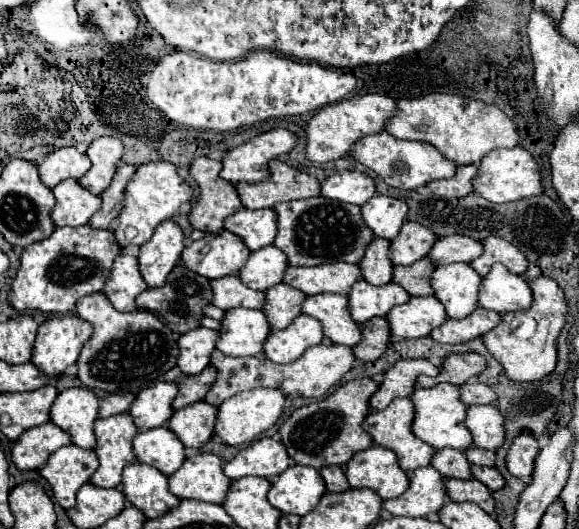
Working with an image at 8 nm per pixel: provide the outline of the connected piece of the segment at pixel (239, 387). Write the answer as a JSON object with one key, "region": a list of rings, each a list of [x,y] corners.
{"region":[[[314,345],[310,349],[306,349],[302,353],[300,359],[296,359],[294,363],[288,365],[276,365],[268,359],[264,359],[262,355],[254,355],[254,357],[228,357],[222,351],[214,349],[210,355],[210,365],[216,369],[216,381],[210,387],[210,391],[206,393],[204,401],[218,407],[224,399],[254,389],[254,387],[272,387],[272,389],[280,389],[284,395],[300,395],[300,397],[322,397],[332,385],[336,385],[344,373],[348,373],[352,369],[354,363],[354,353],[352,347],[342,347],[342,345]]]}

